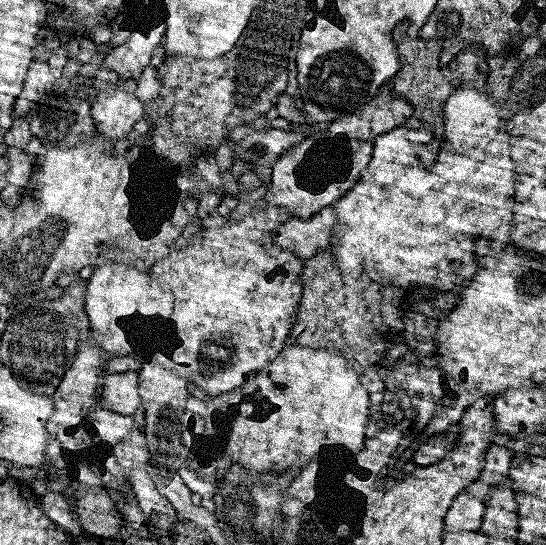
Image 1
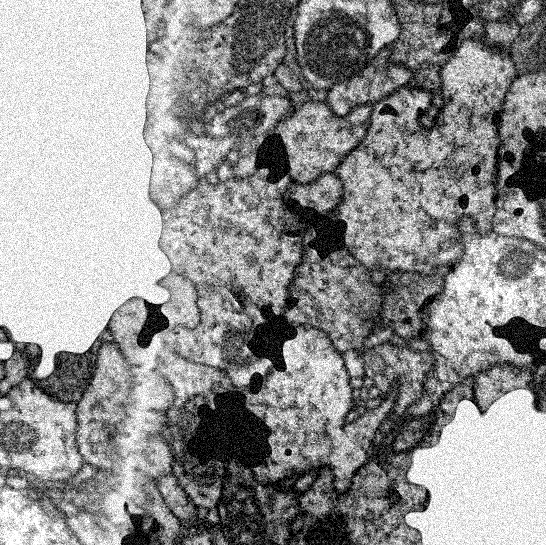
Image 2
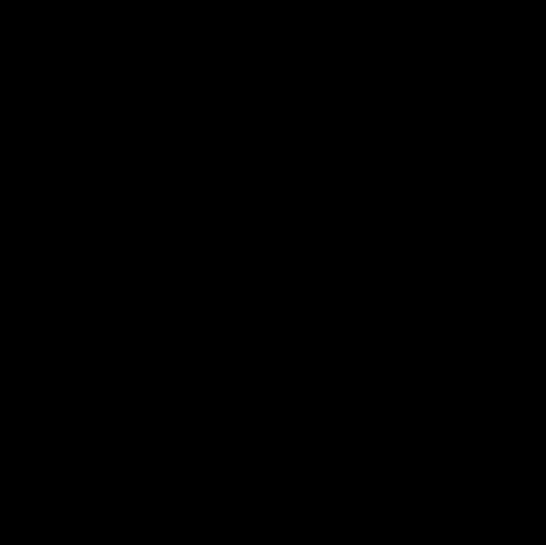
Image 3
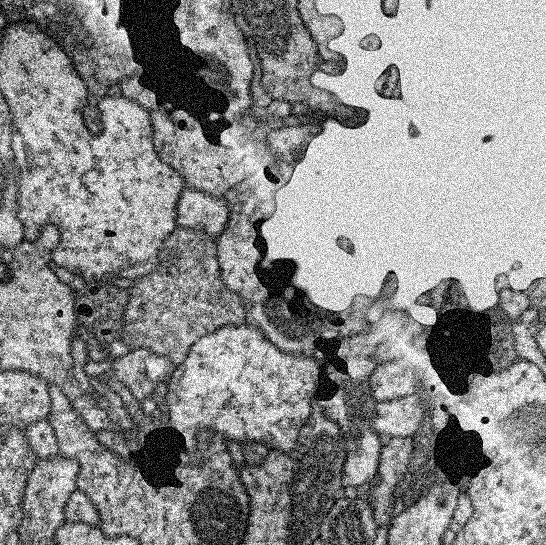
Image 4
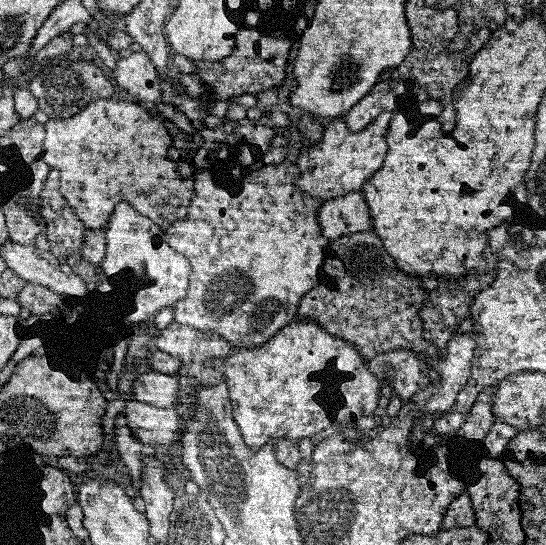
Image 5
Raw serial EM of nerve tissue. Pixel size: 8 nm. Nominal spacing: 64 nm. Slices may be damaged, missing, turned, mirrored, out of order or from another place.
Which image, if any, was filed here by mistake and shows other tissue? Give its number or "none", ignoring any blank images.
none

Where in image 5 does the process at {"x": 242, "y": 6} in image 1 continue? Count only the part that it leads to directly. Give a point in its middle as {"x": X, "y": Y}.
{"x": 207, "y": 19}

